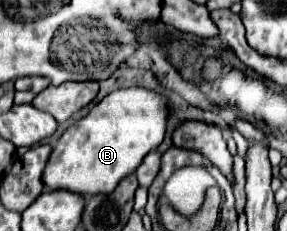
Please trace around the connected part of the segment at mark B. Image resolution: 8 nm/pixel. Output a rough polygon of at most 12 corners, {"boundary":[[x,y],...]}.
{"boundary":[[108,94],[60,136],[44,188],[114,192],[166,132],[162,94]]}

